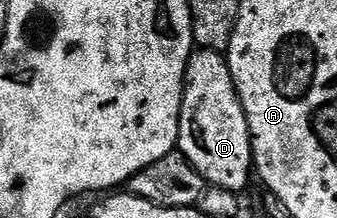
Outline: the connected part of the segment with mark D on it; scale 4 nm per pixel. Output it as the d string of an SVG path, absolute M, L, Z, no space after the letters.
M197 48L189 57L185 69L177 150L204 176L209 186L241 192L249 177L254 177L253 145L247 116L235 92L226 55L220 50Z

